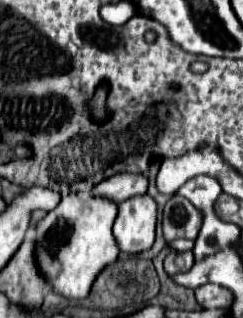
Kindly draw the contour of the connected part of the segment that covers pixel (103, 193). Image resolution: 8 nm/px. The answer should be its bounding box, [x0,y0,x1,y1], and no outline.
[92,174,148,204]

